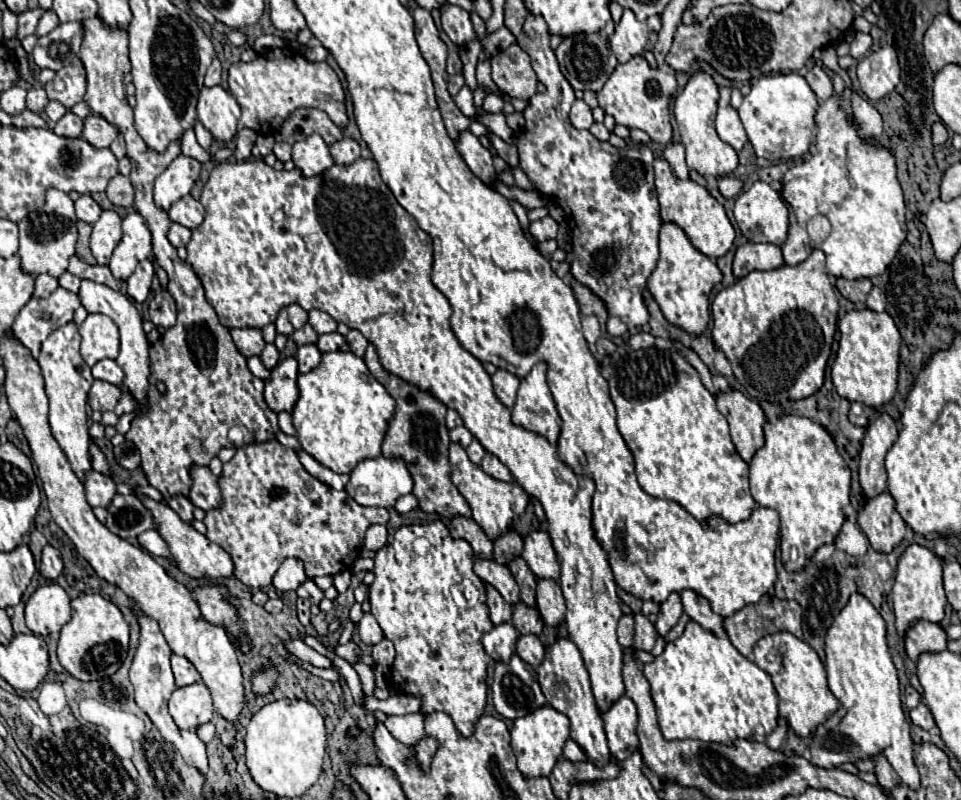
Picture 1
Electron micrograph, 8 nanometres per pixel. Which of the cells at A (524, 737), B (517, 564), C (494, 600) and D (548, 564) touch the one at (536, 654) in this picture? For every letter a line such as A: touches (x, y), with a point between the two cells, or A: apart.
A: apart
B: apart
C: apart
D: apart

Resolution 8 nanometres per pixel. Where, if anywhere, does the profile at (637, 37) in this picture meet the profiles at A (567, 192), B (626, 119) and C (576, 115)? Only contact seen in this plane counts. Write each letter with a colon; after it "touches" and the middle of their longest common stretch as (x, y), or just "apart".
A: touches (609, 40)
B: touches (629, 59)
C: apart

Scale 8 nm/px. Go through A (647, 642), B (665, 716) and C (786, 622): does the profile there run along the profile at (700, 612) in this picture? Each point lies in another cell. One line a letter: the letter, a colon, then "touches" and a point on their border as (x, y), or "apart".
A: apart
B: touches (706, 629)
C: touches (722, 626)

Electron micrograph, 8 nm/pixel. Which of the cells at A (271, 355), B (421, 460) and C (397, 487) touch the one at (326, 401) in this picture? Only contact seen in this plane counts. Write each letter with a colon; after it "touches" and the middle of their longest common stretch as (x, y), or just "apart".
A: apart
B: touches (388, 393)
C: touches (364, 459)

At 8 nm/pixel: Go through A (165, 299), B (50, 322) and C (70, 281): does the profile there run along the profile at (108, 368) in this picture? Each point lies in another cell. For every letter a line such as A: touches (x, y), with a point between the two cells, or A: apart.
A: apart
B: apart
C: apart

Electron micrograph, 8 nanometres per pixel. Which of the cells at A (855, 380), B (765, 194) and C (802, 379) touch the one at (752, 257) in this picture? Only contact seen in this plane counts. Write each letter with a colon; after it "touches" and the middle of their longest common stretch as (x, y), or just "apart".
A: apart
B: touches (763, 242)
C: touches (761, 270)

